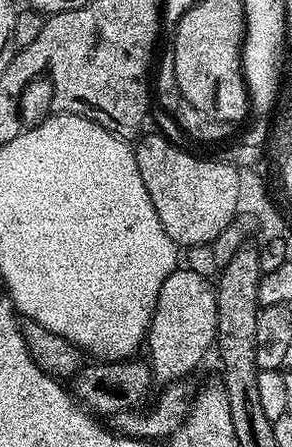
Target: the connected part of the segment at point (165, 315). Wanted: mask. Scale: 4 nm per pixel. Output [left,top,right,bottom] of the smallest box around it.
[145,267,216,387]

